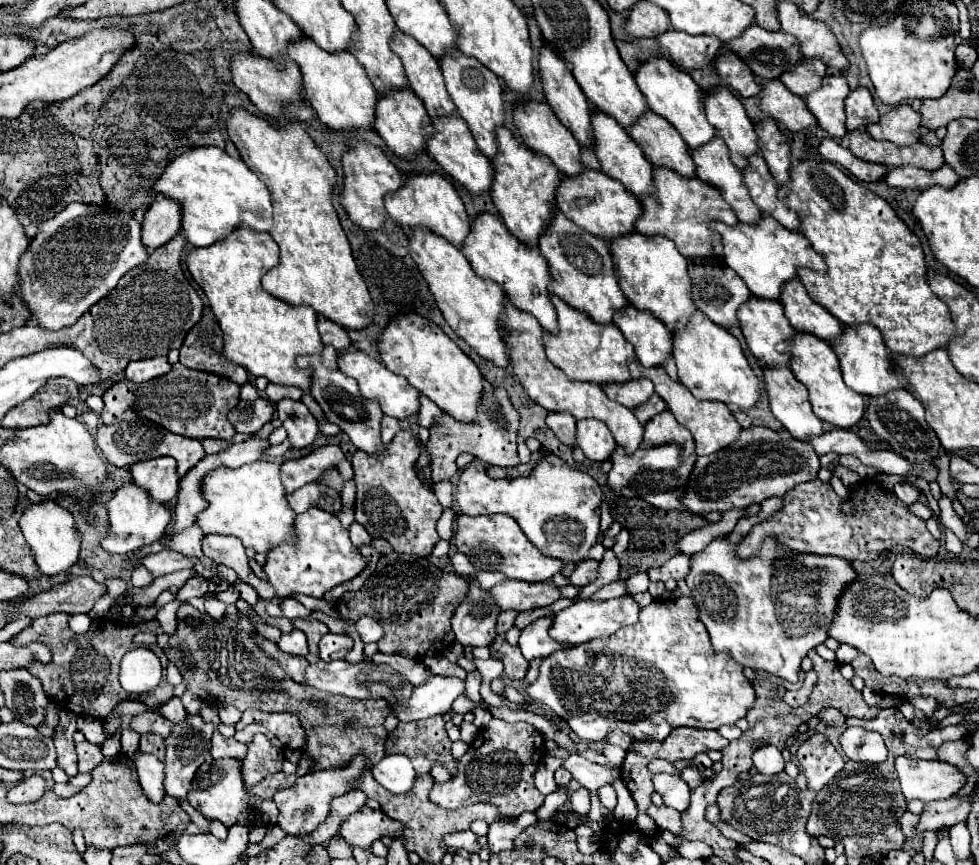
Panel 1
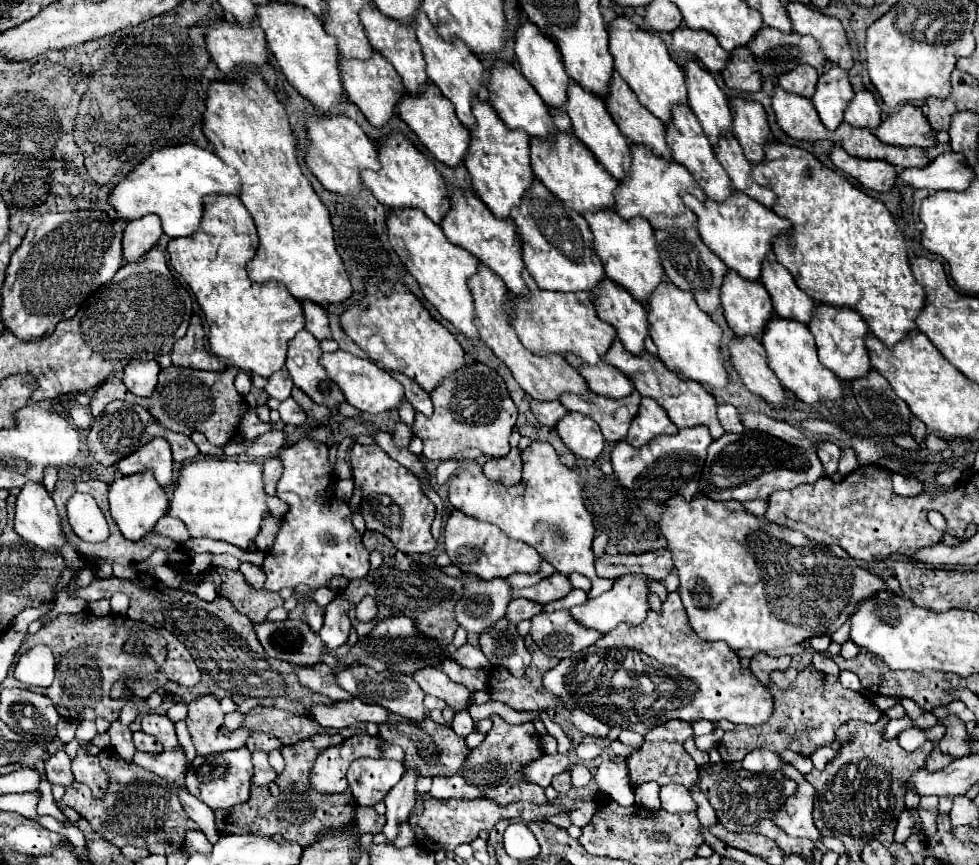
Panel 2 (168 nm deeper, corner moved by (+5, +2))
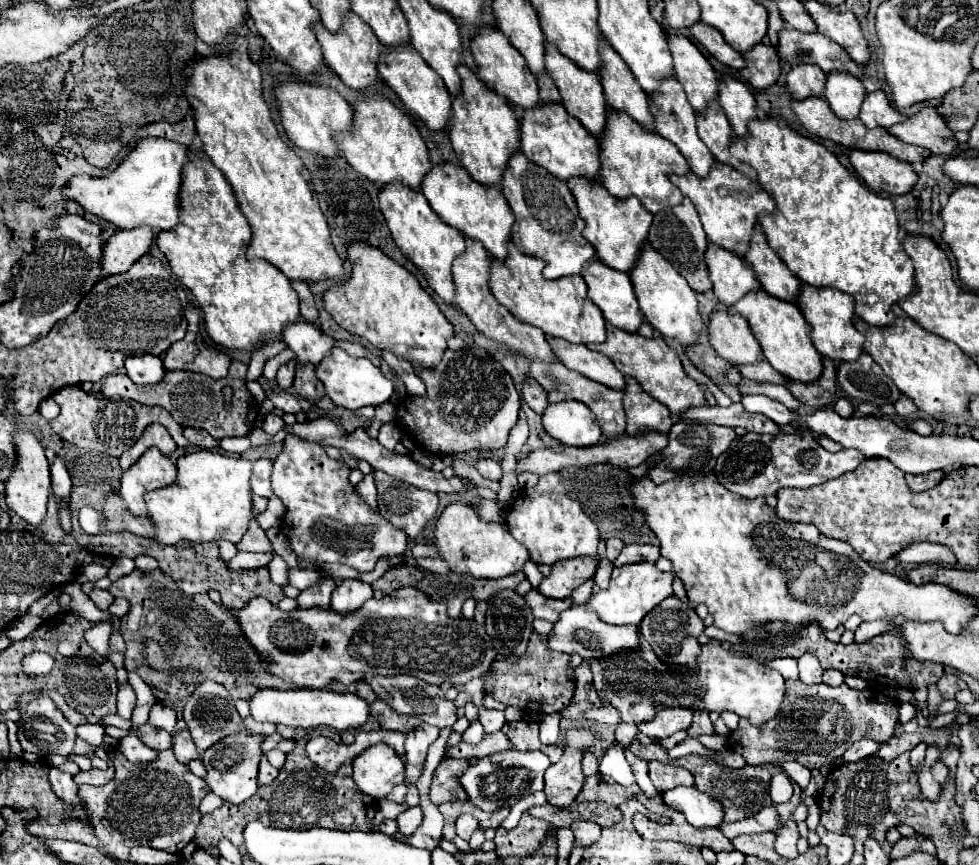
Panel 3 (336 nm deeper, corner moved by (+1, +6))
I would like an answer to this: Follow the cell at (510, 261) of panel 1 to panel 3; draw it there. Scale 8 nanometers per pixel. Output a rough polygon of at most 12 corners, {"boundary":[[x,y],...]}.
{"boundary":[[434,166],[420,190],[442,222],[506,260],[514,214],[464,168]]}

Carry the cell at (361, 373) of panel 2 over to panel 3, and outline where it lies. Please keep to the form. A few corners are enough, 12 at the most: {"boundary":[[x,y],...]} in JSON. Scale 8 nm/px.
{"boundary":[[342,348],[316,366],[336,406],[380,406],[396,390],[368,358]]}

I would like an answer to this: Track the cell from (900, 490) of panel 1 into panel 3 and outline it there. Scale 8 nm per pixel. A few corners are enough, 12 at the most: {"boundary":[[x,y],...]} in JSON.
{"boundary":[[940,470],[906,474],[904,478],[912,492],[924,492],[944,478]]}

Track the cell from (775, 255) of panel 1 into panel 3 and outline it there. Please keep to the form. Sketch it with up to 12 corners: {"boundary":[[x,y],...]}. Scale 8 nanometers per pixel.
{"boundary":[[716,162],[670,176],[696,204],[708,242],[744,256],[762,214],[760,184]]}

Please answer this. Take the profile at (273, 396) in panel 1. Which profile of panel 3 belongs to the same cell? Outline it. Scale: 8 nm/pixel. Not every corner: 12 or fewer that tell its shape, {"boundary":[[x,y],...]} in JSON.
{"boundary":[[290,360],[278,370],[276,382],[282,390],[292,388],[296,362]]}

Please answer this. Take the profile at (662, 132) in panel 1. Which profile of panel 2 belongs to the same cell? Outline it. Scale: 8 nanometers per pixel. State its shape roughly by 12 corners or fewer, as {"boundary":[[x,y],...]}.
{"boundary":[[614,70],[604,98],[620,132],[670,158],[664,124]]}

